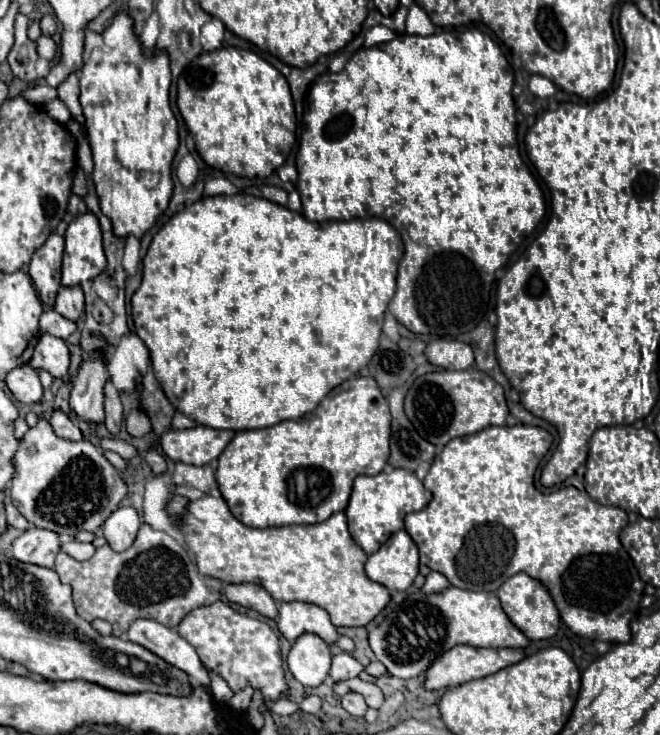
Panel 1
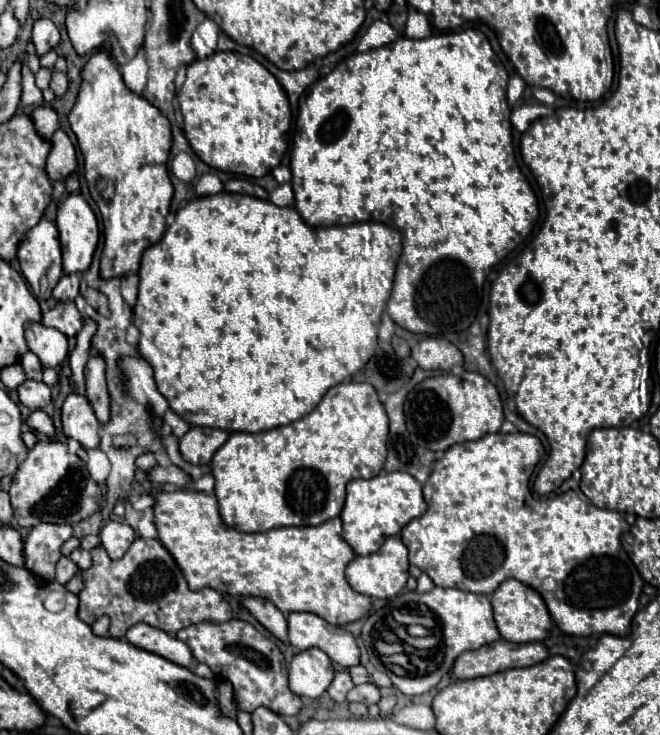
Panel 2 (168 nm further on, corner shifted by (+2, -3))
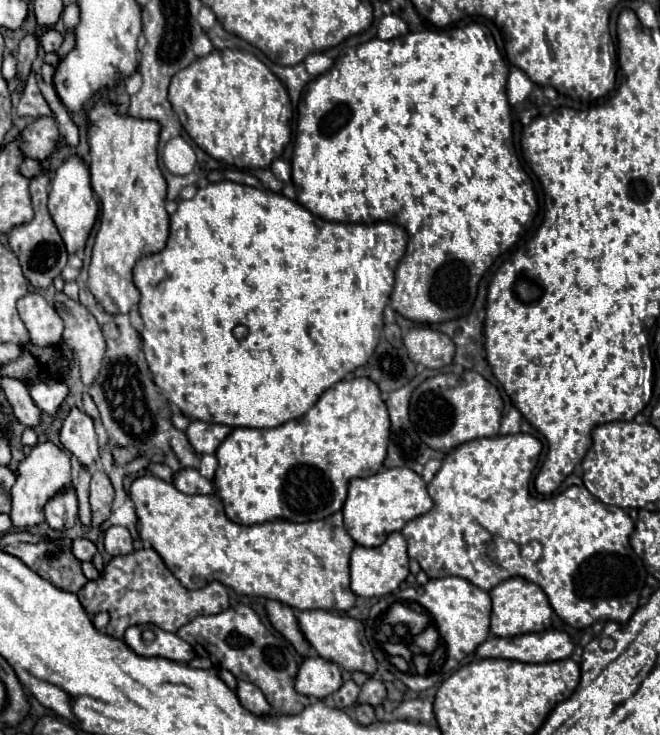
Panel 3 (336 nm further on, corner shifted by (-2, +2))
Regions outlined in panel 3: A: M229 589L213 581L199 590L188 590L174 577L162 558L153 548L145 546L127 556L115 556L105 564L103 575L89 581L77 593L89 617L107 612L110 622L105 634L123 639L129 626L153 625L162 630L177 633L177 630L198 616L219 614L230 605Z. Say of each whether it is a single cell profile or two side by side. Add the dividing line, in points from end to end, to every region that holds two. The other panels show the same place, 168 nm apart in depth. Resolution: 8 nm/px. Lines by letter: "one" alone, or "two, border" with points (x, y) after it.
A: one

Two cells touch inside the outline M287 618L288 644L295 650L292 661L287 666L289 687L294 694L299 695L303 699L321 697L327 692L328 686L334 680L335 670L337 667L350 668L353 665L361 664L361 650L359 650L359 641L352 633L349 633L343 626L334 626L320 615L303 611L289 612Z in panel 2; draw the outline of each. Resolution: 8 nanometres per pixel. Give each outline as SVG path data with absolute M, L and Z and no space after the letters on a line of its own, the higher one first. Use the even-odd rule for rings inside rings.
M303 611L289 612L286 618L288 644L295 653L317 647L336 667L350 668L361 664L359 641L345 627L334 626L320 615Z
M317 647L297 652L287 666L289 687L303 699L321 697L334 680L336 665Z

